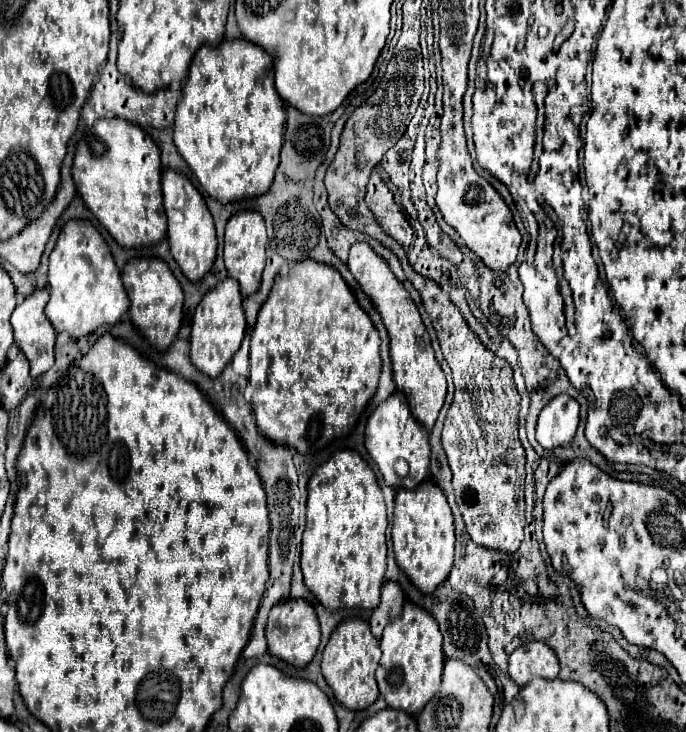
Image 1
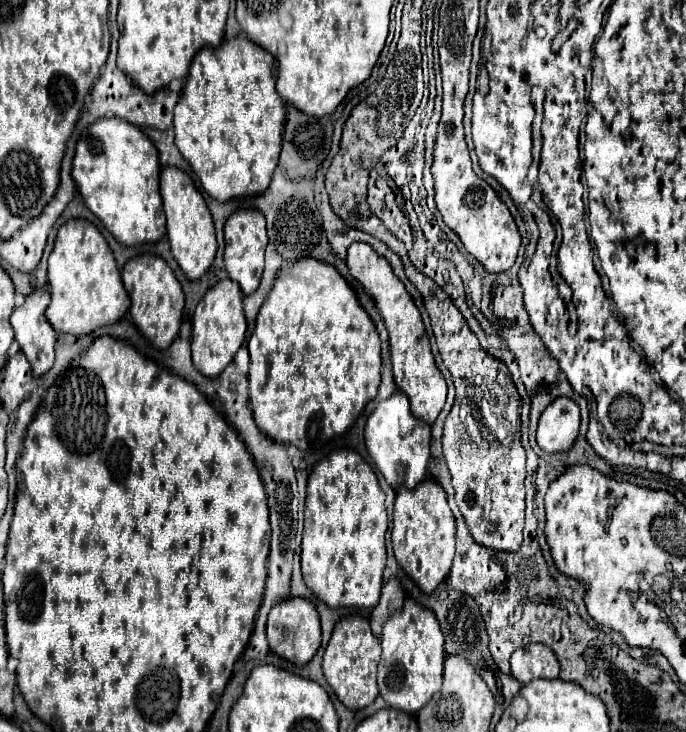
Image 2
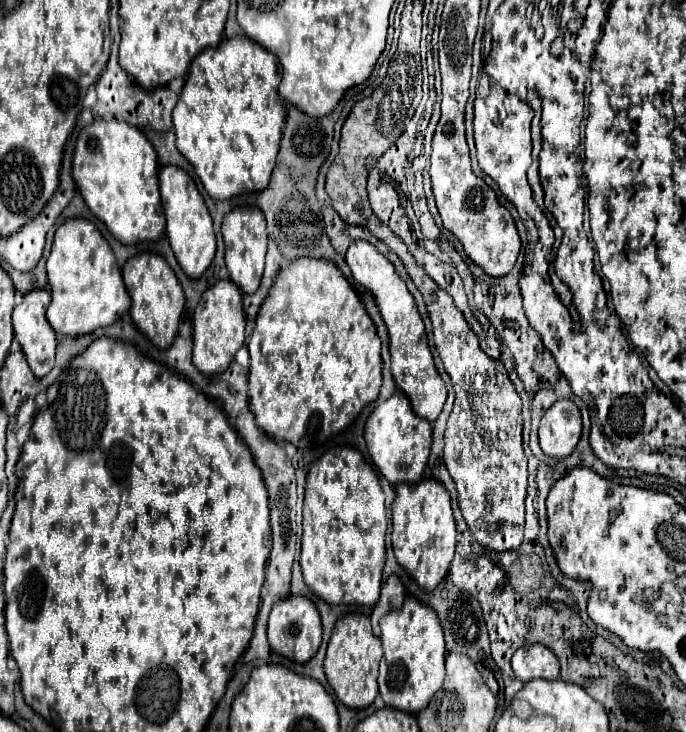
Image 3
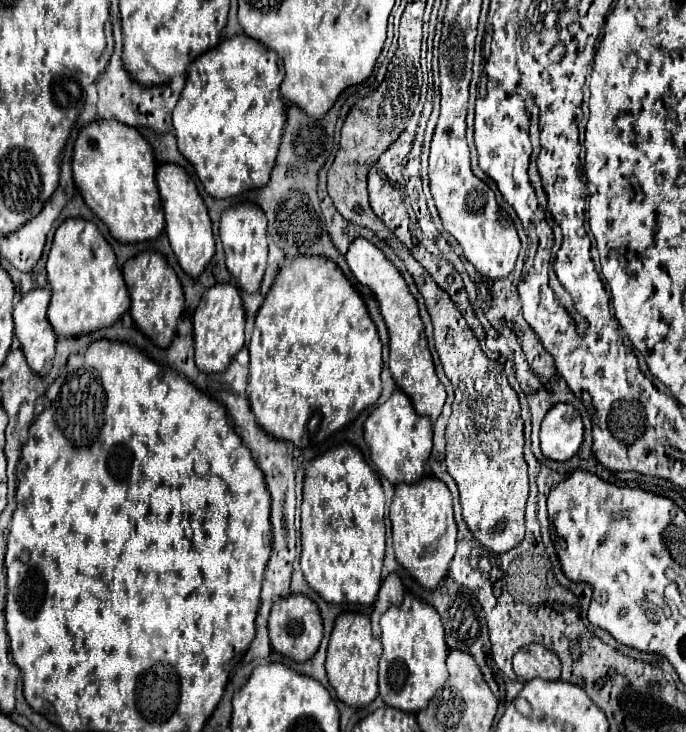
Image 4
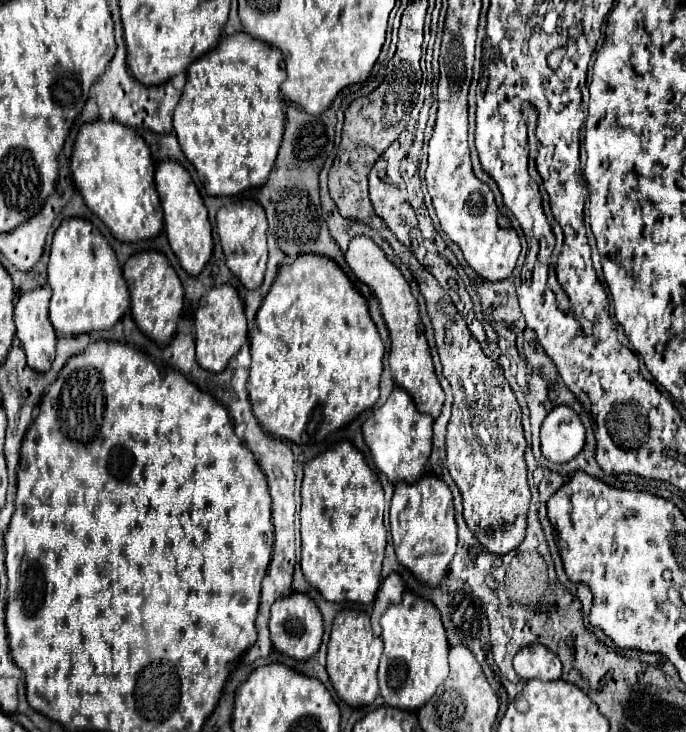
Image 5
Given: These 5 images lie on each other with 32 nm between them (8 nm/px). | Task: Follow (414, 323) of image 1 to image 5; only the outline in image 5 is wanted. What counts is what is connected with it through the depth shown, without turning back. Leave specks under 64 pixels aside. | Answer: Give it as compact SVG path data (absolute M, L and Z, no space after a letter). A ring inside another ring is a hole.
M356 236L350 242L348 252L344 256L346 256L350 270L356 274L356 278L362 284L370 286L380 302L380 310L382 310L382 316L386 320L390 340L392 340L390 370L392 370L394 382L410 394L418 412L430 414L432 418L438 418L446 396L444 396L444 390L434 374L430 348L428 348L428 342L424 336L424 324L418 314L418 302L412 296L408 282L404 280L402 272L386 258L386 254L376 244L372 244L372 240L368 240L366 236Z

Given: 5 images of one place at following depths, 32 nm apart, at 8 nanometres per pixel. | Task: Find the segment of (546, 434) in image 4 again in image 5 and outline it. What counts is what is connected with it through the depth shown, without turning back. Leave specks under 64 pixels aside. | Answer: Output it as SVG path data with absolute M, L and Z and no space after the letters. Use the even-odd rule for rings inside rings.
M556 406L542 422L540 428L542 454L550 462L568 462L584 446L584 426L580 416L568 406Z

